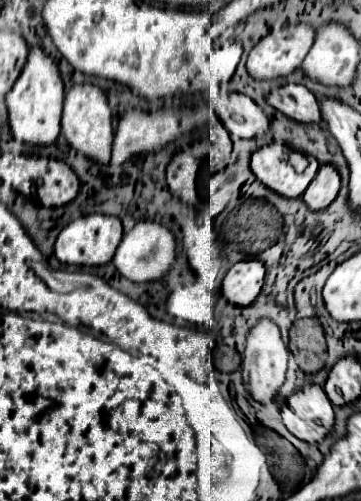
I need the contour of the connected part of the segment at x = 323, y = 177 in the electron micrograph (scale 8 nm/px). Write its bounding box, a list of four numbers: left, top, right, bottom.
[303,167,341,211]

